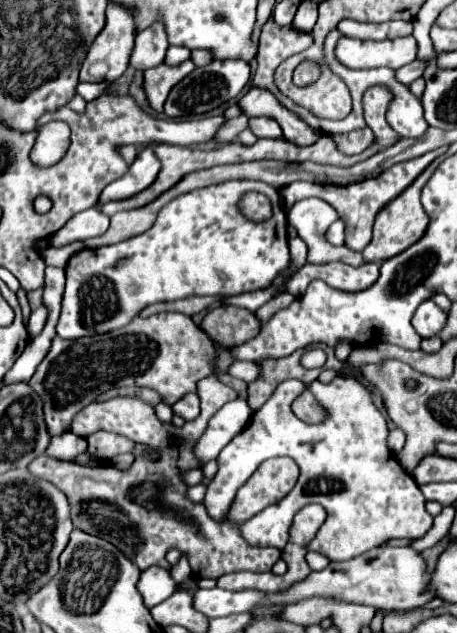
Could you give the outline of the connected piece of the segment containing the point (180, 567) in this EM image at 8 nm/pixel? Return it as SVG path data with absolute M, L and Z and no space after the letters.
M182 555L180 557L180 561L172 567L172 579L176 582L177 585L182 583L182 581L186 581L190 575L192 575L192 571L190 571L190 565L188 565L188 557L186 555Z

